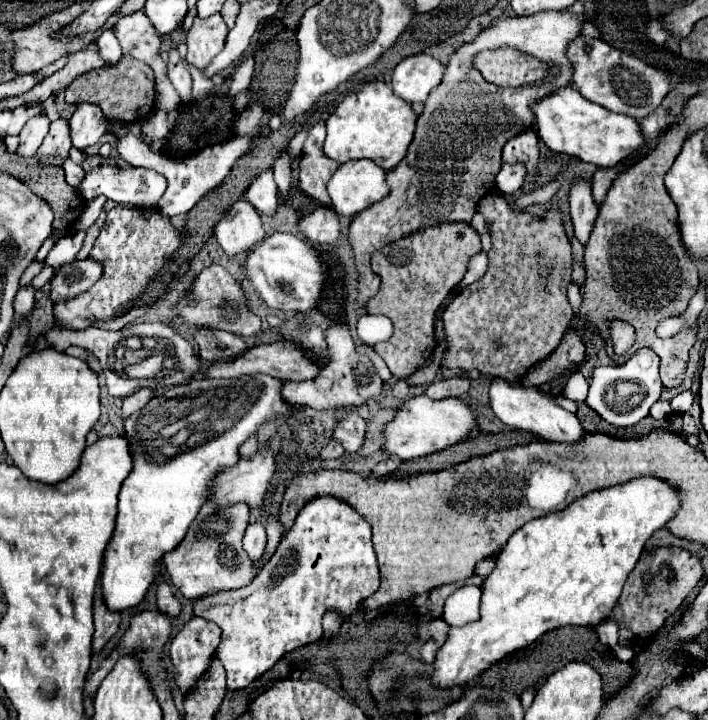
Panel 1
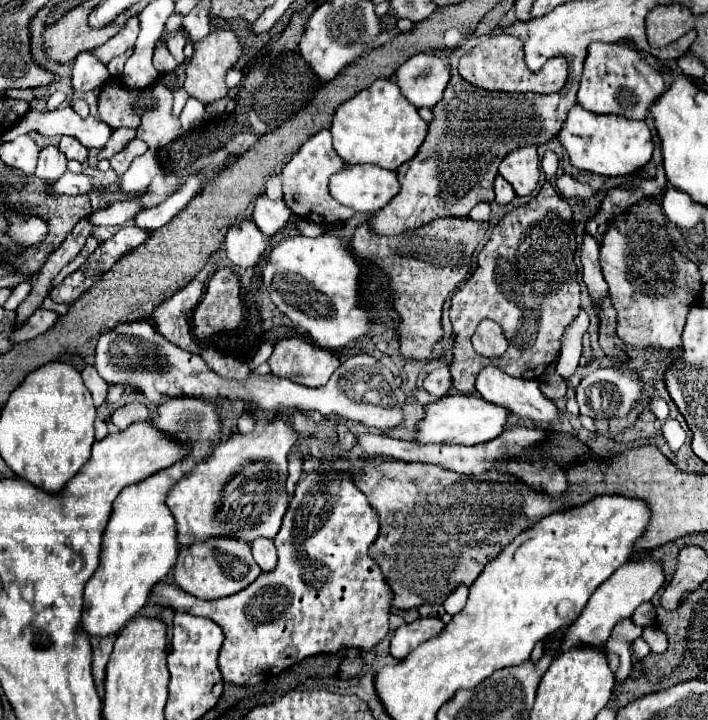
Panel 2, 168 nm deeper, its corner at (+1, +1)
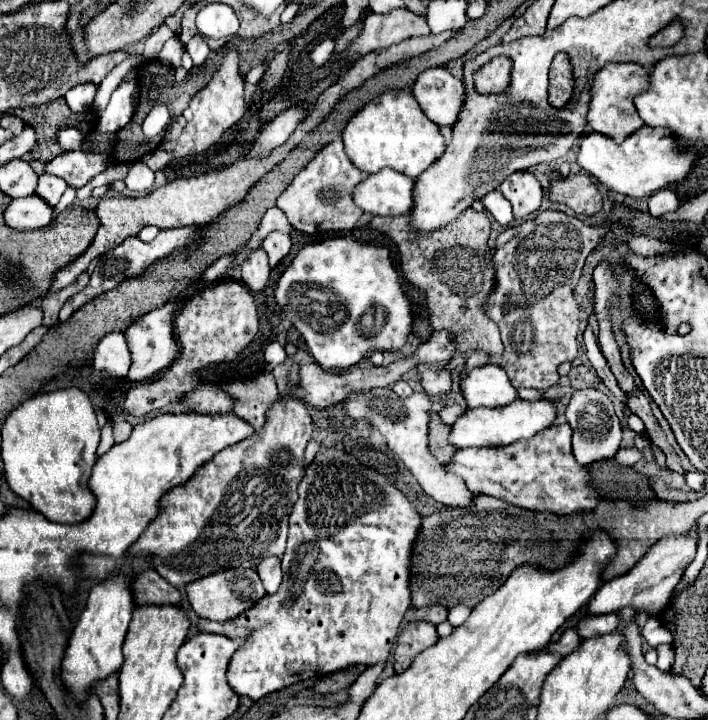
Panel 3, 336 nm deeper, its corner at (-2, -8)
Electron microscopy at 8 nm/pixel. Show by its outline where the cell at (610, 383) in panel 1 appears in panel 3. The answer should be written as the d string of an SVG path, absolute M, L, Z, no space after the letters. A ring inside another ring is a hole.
M594 388L576 390L566 406L566 420L572 426L572 450L578 464L590 466L594 462L610 460L616 456L622 440L622 426L608 394Z

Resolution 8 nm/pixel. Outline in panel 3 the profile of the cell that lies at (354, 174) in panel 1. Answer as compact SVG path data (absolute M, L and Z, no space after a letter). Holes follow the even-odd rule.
M384 168L370 174L354 190L356 204L376 216L408 214L414 206L414 180L402 172Z

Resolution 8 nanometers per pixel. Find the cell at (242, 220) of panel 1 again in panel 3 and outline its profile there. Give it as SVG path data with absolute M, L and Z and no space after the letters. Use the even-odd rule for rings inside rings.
M262 248L252 250L248 258L242 262L242 282L248 286L252 292L260 292L268 284L270 276L270 266L268 266L268 256Z

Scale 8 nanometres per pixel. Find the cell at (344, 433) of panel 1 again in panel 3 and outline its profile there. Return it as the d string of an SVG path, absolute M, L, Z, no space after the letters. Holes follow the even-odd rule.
M568 424L550 426L528 440L520 440L498 448L464 448L458 450L446 466L464 478L476 494L488 494L526 510L548 510L552 514L592 512L600 494L590 484L590 472L572 456L572 428Z

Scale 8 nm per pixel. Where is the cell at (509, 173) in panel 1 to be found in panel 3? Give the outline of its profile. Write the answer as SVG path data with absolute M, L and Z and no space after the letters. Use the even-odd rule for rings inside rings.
M488 192L484 198L482 198L482 204L486 206L486 210L494 216L494 220L500 224L500 226L508 226L514 216L512 216L512 206L508 204L508 200L498 192Z

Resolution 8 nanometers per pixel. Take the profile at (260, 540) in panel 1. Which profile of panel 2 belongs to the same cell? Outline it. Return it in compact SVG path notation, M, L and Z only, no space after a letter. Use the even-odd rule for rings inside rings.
M255 539L251 543L253 549L253 559L257 561L257 565L263 571L273 571L275 563L277 563L277 553L275 553L275 545L271 539Z

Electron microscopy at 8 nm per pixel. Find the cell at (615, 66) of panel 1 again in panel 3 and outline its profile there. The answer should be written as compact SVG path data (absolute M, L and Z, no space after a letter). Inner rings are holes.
M608 64L602 68L592 84L592 102L588 112L588 128L592 132L608 134L616 144L620 144L628 134L640 130L644 126L644 120L638 116L634 108L634 96L644 92L648 88L650 72L640 64Z

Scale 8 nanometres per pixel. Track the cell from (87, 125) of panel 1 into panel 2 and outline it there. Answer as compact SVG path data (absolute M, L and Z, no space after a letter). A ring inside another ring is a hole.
M63 137L61 143L59 143L59 149L67 155L67 159L77 159L77 161L85 161L87 159L87 147L83 147L81 143L77 143L77 139L69 139L69 137Z

